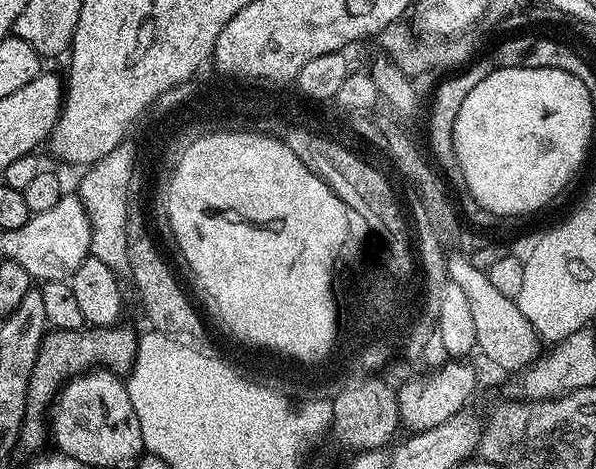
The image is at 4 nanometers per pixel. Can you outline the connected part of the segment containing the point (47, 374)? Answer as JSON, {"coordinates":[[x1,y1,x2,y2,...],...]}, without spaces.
{"coordinates":[[114,324,111,326,94,326,83,330,50,329,41,341,35,366,29,380,29,391,26,396,25,419,21,424,19,439,22,447,37,452,47,442,47,411,52,407,53,399,63,383,86,370,104,368,115,374,128,375,133,368,137,355,138,331,129,326]]}

